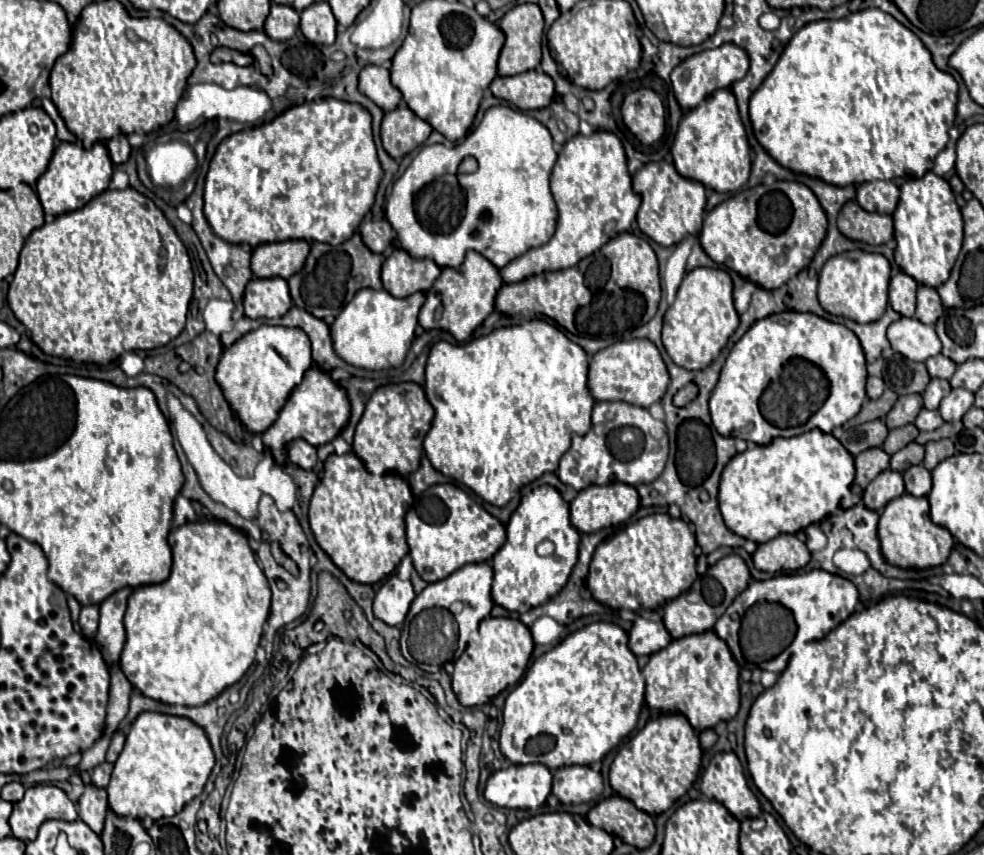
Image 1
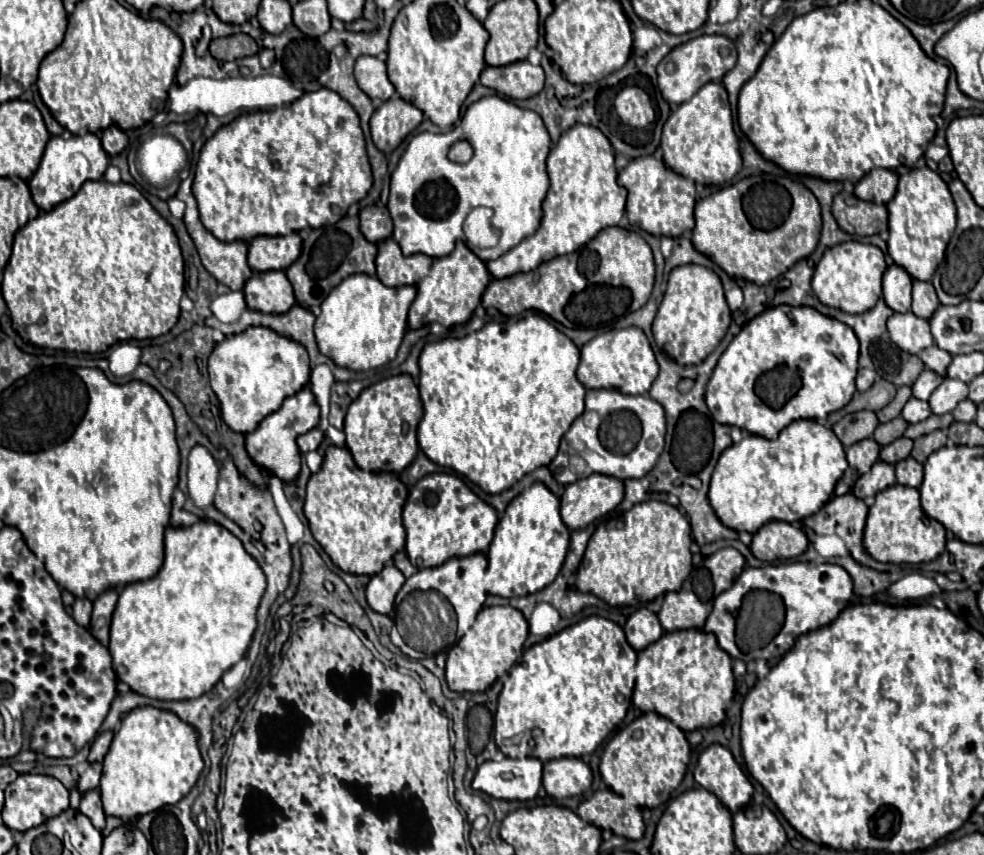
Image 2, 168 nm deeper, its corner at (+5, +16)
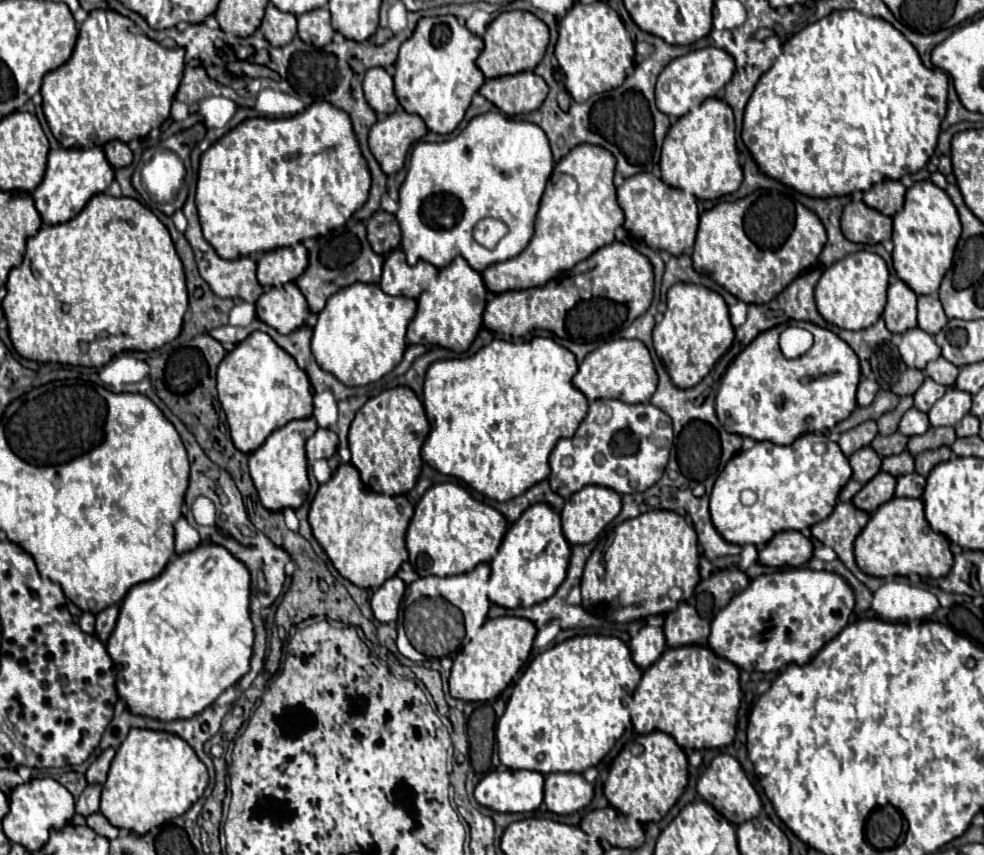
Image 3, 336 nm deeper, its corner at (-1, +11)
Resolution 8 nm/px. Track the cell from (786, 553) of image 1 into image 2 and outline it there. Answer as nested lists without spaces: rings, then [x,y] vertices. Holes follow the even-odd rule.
[[[771,520],[759,532],[755,532],[749,548],[755,558],[765,562],[775,562],[775,560],[789,560],[803,554],[807,550],[807,544],[809,540],[803,534],[803,530],[787,522]]]

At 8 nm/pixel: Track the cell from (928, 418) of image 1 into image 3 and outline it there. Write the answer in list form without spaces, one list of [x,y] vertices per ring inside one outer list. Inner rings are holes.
[[[915,407],[909,409],[909,411],[903,415],[901,423],[899,423],[899,431],[905,433],[905,437],[921,435],[921,433],[925,433],[927,429],[929,429],[929,419],[927,419],[927,415],[921,413],[921,411],[917,411]]]

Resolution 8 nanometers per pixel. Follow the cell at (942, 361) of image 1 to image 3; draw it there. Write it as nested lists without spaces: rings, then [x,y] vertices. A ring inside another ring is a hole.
[[[943,357],[931,361],[931,363],[925,367],[925,375],[929,375],[933,381],[937,381],[937,383],[941,383],[941,385],[945,385],[945,387],[953,387],[953,385],[955,385],[957,373],[959,373],[959,369],[957,369],[953,363],[945,361]]]

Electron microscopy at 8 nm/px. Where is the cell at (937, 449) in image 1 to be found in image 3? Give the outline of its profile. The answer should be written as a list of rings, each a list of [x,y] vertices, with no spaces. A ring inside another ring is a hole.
[[[939,447],[937,451],[923,451],[919,455],[915,455],[915,471],[921,473],[923,477],[929,475],[929,471],[943,463],[943,461],[949,461],[951,459],[951,449],[949,447]]]

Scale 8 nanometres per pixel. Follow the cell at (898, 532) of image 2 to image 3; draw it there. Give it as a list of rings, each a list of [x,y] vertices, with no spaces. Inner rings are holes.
[[[893,497],[891,501],[881,505],[871,515],[865,529],[857,535],[853,551],[857,557],[857,567],[873,577],[907,577],[915,573],[921,577],[939,579],[945,577],[953,567],[953,553],[949,549],[949,541],[929,527],[923,515],[921,499]]]

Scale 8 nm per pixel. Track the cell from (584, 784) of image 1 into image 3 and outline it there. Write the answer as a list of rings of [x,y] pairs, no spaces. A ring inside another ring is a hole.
[[[579,773],[545,775],[543,803],[551,813],[569,815],[587,807],[593,799],[593,785]]]

